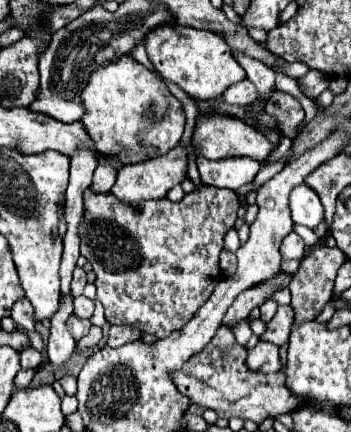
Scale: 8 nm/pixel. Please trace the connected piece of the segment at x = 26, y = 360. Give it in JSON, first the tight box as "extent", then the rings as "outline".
{"extent":[21,348,43,370],"outline":[[[33,348],[21,352],[21,368],[23,368],[23,370],[27,370],[27,368],[37,368],[41,360],[43,360],[43,356],[41,356],[37,350],[33,350]]]}

